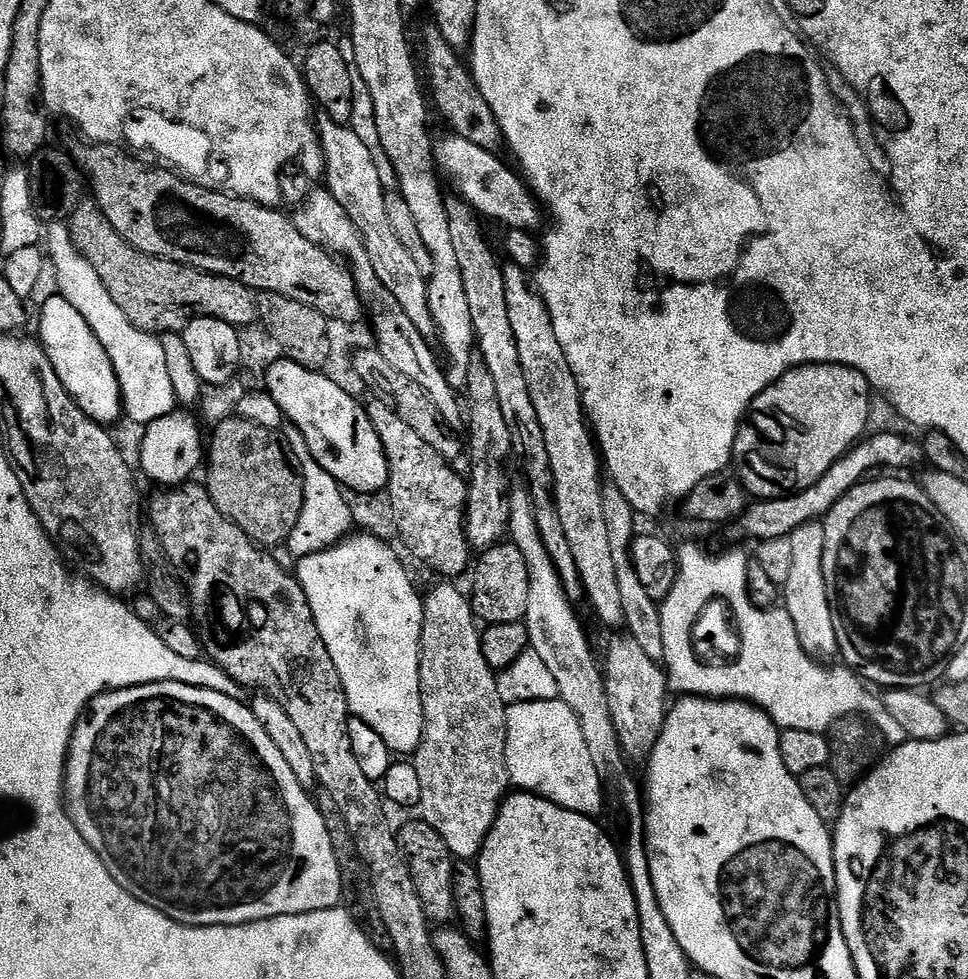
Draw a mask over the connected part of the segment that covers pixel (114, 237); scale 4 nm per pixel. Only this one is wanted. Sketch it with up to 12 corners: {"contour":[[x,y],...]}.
{"contour":[[81,203],[74,246],[138,330],[257,323],[257,293],[142,254]]}

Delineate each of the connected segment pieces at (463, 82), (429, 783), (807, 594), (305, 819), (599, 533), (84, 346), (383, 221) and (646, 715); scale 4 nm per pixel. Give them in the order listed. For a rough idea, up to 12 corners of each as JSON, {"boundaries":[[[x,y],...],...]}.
{"boundaries":[[[429,30],[426,88],[457,136],[499,153],[504,135],[461,53]],[[455,583],[424,596],[422,818],[472,862],[510,792],[508,708]],[[823,523],[794,530],[782,607],[808,655],[839,653]],[[96,696],[68,816],[195,928],[330,910],[324,815],[243,699]],[[529,273],[506,306],[587,603],[624,623],[602,456]],[[62,295],[39,305],[39,343],[95,424],[121,419],[118,374]],[[318,124],[326,190],[374,274],[436,336],[428,277],[386,218],[386,187],[355,127]],[[630,638],[608,648],[606,694],[625,757],[668,721],[668,673]]]}

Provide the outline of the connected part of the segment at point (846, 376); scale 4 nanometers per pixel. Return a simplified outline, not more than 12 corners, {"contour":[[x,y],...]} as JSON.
{"contour":[[803,364],[758,394],[734,472],[756,500],[817,484],[867,430],[858,370]]}

